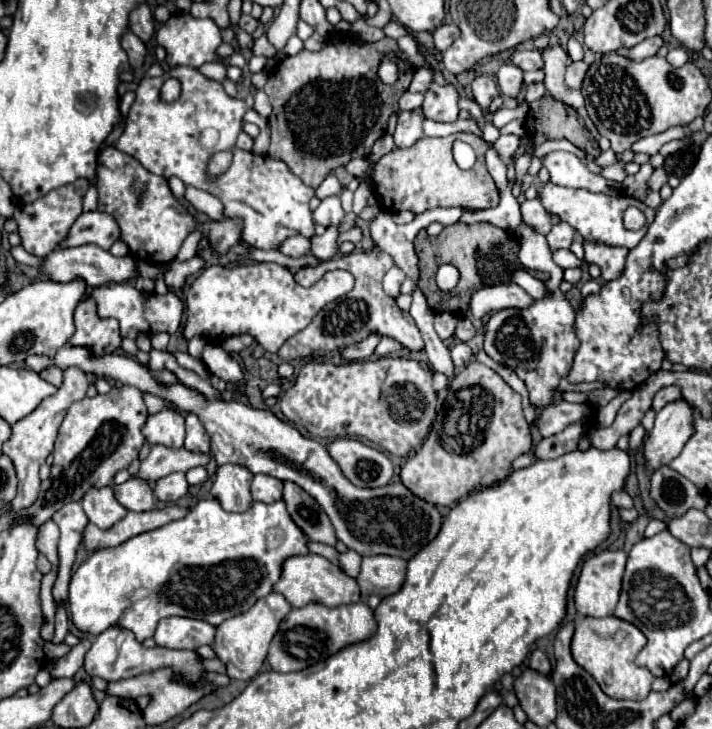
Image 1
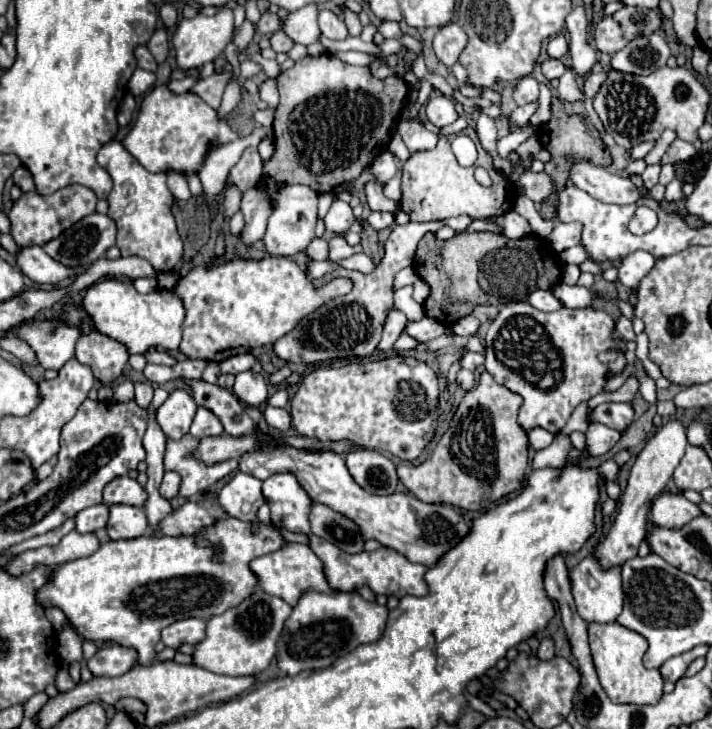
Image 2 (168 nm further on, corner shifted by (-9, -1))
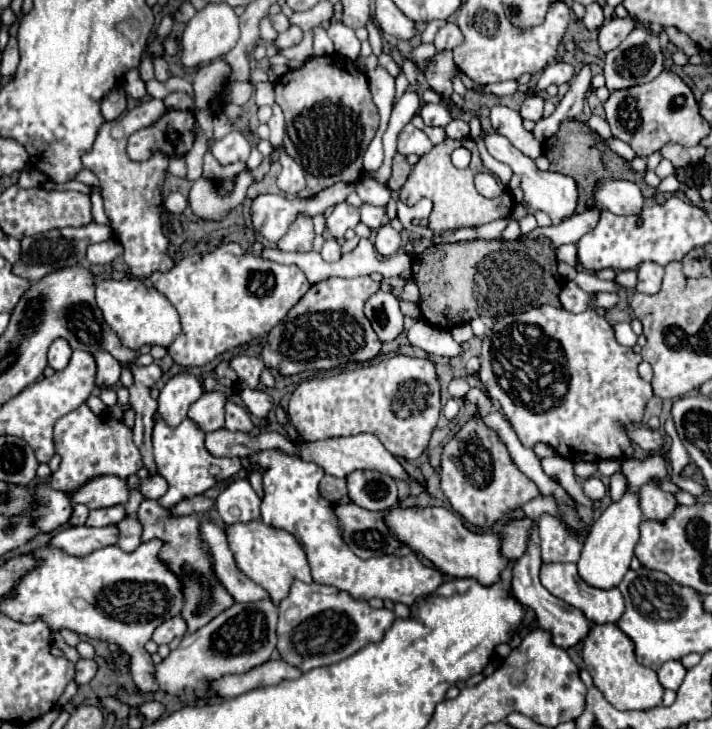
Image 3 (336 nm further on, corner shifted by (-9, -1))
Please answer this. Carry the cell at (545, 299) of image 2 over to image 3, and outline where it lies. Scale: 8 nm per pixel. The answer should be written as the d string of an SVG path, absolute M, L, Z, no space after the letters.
M568 281L568 285L564 285L564 289L560 291L560 303L566 311L572 313L582 313L586 309L592 307L592 297L594 293L586 293L582 291L574 281Z

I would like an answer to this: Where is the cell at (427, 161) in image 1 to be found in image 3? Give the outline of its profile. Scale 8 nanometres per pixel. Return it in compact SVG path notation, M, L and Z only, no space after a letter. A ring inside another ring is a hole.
M446 139L444 143L436 145L430 153L422 155L420 161L412 167L408 181L400 189L400 201L402 203L406 201L406 205L416 205L422 197L432 199L434 209L432 209L430 217L426 219L426 227L430 227L434 233L442 233L448 229L460 229L460 227L480 227L490 221L504 219L512 213L514 201L508 193L502 193L498 199L486 199L480 193L476 193L474 175L484 173L484 171L486 171L486 167L482 165L478 149L472 139L458 139L458 141ZM464 141L468 141L468 151L472 153L472 161L470 161L468 169L456 169L450 161L450 155L456 147L462 147Z

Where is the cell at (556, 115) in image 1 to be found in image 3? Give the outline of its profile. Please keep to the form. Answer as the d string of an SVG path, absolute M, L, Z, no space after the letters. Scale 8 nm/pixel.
M564 121L560 125L560 131L554 137L550 137L548 141L544 141L544 155L550 159L550 171L558 171L562 175L568 175L578 183L578 193L580 193L578 209L576 209L578 213L584 213L586 209L596 205L594 203L594 189L596 189L596 183L602 179L628 179L628 181L634 181L642 187L642 195L646 199L654 197L656 203L662 203L664 199L668 199L668 193L656 193L654 187L640 183L640 175L636 171L632 171L630 163L626 159L618 157L610 147L606 147L604 141L598 137L598 133L594 133L586 123Z

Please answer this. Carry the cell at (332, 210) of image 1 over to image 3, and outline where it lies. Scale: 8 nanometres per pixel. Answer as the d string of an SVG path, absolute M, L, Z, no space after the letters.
M338 203L338 205L332 209L330 217L326 219L326 229L330 231L332 237L342 239L344 233L346 233L346 229L356 227L358 223L360 223L360 213L358 213L358 209L352 207L352 205L348 205L348 203Z

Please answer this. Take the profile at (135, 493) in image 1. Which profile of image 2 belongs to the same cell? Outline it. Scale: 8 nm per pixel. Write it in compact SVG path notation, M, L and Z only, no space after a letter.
M116 477L104 489L104 503L106 505L124 503L124 505L144 507L146 499L148 499L148 493L144 493L144 487L132 477Z

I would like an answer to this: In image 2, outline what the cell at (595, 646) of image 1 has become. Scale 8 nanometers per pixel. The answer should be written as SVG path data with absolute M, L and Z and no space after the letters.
M590 623L590 651L594 667L598 671L600 685L614 703L650 705L662 697L664 679L658 671L644 667L642 657L648 649L648 641L632 629L624 629L620 623Z

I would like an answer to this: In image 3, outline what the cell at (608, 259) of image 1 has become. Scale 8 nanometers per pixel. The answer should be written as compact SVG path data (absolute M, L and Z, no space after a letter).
M652 261L642 263L638 267L638 285L636 285L636 291L646 293L646 295L658 293L662 277L664 277L664 267L662 265L656 265Z

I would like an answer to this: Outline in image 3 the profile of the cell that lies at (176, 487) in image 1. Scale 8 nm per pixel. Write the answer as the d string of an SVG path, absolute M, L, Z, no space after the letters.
M131 475L128 477L128 489L138 489L144 499L158 499L166 493L168 485L166 485L166 479L160 477L160 475L152 475L152 477L146 477L146 479L140 479L138 475Z

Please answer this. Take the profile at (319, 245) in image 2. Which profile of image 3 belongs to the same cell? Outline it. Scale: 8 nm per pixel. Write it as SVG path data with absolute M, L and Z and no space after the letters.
M328 239L322 247L322 257L324 261L338 261L340 259L340 243L336 239Z

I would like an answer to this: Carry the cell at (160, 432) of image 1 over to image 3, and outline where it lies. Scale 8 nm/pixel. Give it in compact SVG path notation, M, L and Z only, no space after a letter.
M178 373L168 379L158 397L158 413L176 427L188 413L188 407L204 393L202 383L192 373Z

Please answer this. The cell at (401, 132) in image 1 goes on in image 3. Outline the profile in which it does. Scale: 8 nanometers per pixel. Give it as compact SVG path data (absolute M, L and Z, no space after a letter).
M408 123L400 131L400 135L398 135L398 153L402 153L402 155L416 153L418 157L422 157L430 151L432 151L432 143L430 143L430 139L426 137L424 131L416 129L412 123Z

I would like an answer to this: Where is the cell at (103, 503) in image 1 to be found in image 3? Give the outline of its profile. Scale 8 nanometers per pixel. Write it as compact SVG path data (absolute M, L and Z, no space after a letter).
M126 517L122 523L118 523L120 527L120 541L118 541L118 547L122 551L134 551L142 541L142 525L136 517Z

